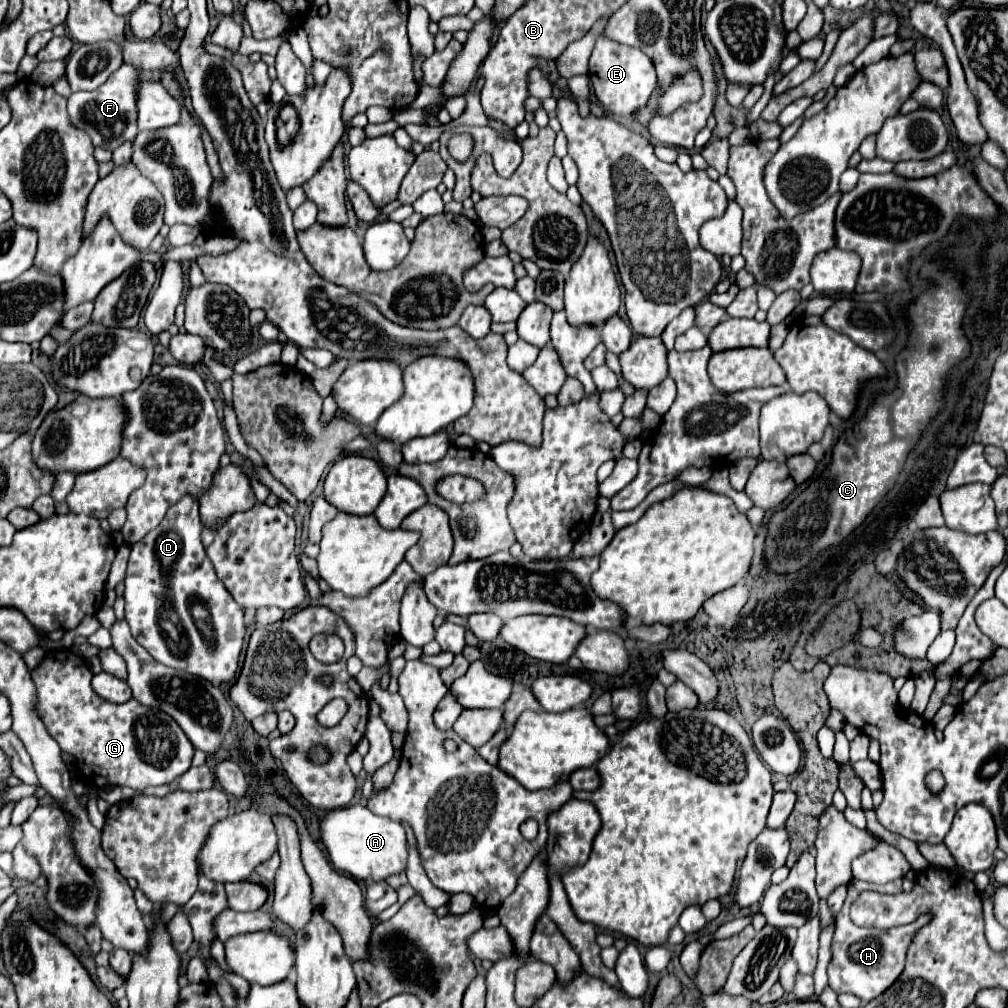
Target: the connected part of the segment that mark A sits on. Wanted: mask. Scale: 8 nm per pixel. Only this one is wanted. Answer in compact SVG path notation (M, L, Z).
M349 805L329 811L319 825L321 841L329 851L335 869L349 873L355 879L383 881L385 877L399 873L407 865L407 841L401 823L377 817L363 805Z

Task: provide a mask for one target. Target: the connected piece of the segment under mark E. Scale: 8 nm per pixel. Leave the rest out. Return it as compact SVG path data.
M599 37L593 47L593 53L589 59L589 79L593 83L599 103L607 109L607 113L619 115L631 121L635 121L637 113L649 103L649 97L655 91L655 83L657 83L655 67L643 51L629 45L619 45L603 37Z

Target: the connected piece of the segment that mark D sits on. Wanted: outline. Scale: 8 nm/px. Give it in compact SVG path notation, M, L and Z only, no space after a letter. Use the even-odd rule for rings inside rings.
M185 497L167 511L167 517L159 527L131 547L125 575L125 621L129 623L137 643L157 661L219 685L237 675L239 653L245 637L245 619L243 609L231 601L231 595L215 577L215 569L201 543L201 529L199 505L197 501L191 501L191 497Z

